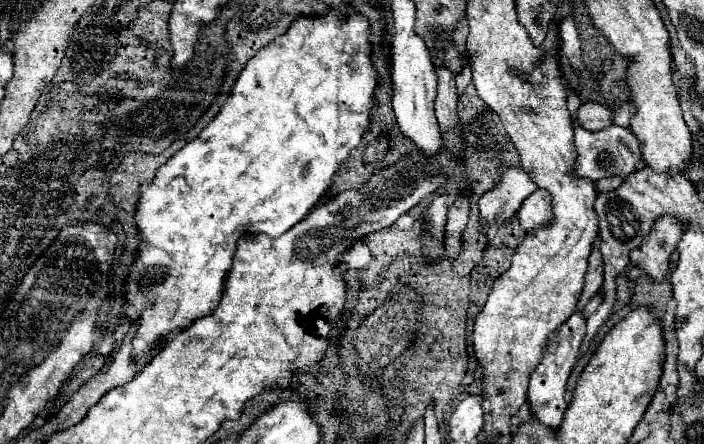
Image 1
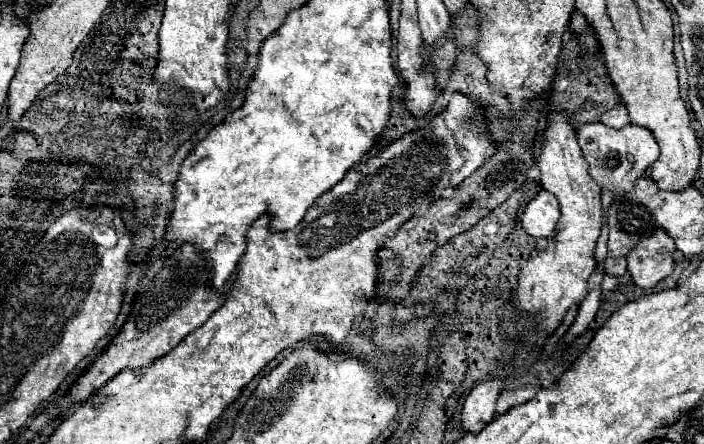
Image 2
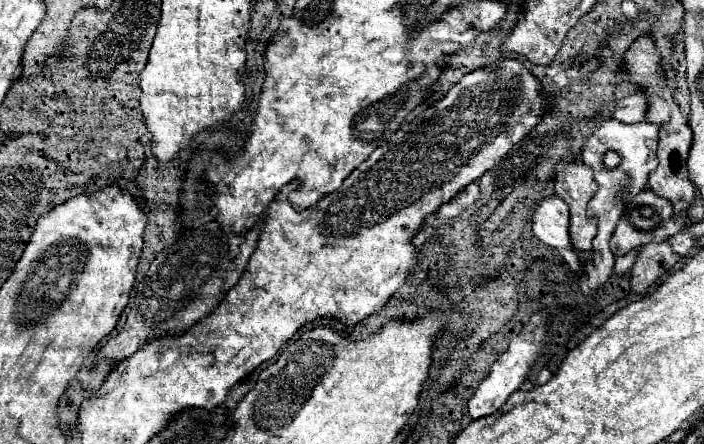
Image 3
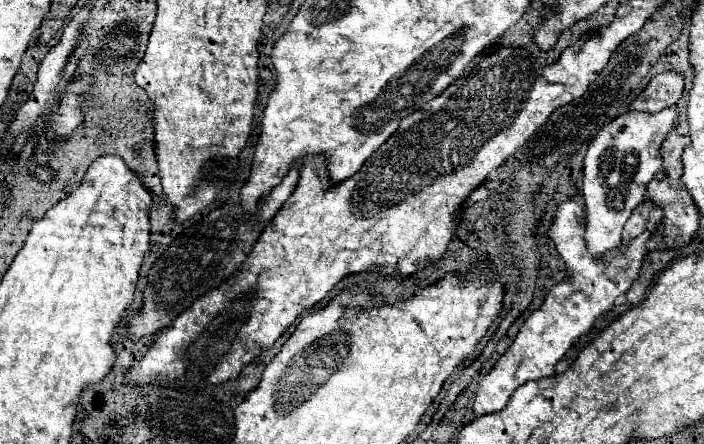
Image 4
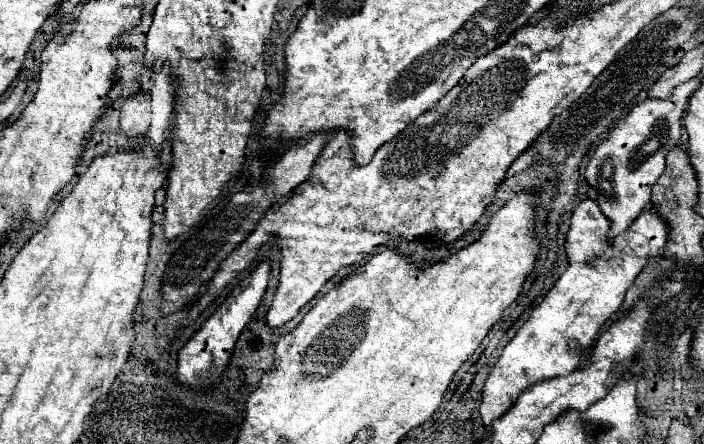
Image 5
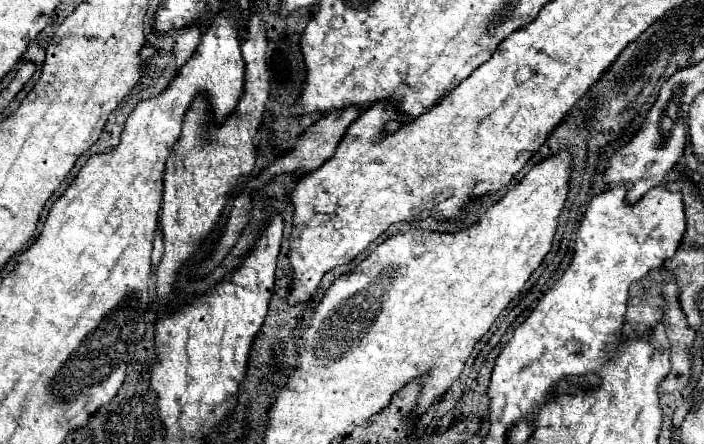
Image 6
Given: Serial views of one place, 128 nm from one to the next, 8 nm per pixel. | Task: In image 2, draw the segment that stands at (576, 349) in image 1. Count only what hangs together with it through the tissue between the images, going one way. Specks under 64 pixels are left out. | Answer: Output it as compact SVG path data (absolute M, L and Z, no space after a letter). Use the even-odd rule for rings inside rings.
M604 262L598 264L598 268L592 272L590 276L590 286L588 286L588 294L586 298L582 300L580 304L580 310L578 310L578 316L574 320L574 324L570 326L568 334L566 334L566 342L572 342L578 334L582 334L588 324L594 320L596 316L596 310L600 306L600 296L602 296L602 278L604 278Z

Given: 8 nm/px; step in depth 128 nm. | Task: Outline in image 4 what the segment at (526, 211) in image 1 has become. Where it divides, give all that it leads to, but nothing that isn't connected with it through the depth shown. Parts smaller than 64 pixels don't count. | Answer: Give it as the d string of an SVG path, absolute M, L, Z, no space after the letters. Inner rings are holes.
M576 200L562 202L558 206L554 224L548 230L548 236L554 240L556 250L560 252L560 256L568 266L568 278L556 284L548 292L544 304L532 316L528 316L516 340L498 358L488 376L484 376L474 398L476 414L498 412L506 406L506 402L520 384L528 380L554 376L558 360L562 360L572 350L572 346L580 340L580 336L594 330L596 322L606 312L612 310L614 300L620 294L626 294L632 282L638 278L640 266L648 254L646 244L652 238L650 232L642 232L638 238L632 238L628 244L620 244L620 248L614 248L602 254L600 258L594 258L588 252L584 232L586 232L586 208Z

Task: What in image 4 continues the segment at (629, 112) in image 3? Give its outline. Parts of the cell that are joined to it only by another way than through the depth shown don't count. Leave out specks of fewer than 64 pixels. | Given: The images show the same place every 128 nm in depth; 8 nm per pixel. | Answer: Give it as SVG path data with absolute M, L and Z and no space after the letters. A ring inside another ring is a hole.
M666 70L654 76L642 94L630 104L630 110L640 112L660 112L662 108L674 106L684 90L684 74Z

